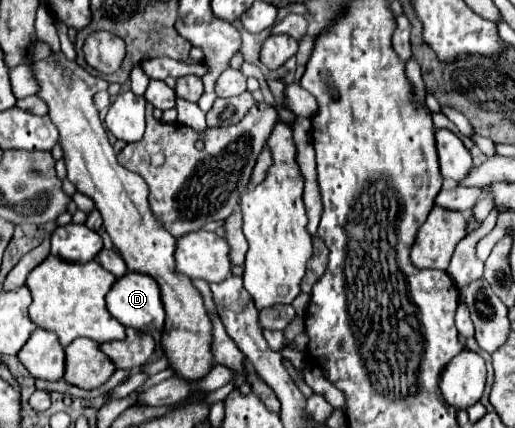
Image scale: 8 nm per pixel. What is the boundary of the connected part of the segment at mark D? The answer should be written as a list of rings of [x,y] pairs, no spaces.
[[[129,271],[125,277],[117,279],[113,289],[109,291],[107,309],[121,325],[133,327],[133,329],[139,329],[139,331],[153,335],[153,339],[157,341],[157,349],[159,349],[159,337],[161,337],[161,331],[163,331],[163,323],[165,323],[165,309],[163,309],[161,291],[159,291],[155,279],[151,279],[143,273],[131,273]]]

